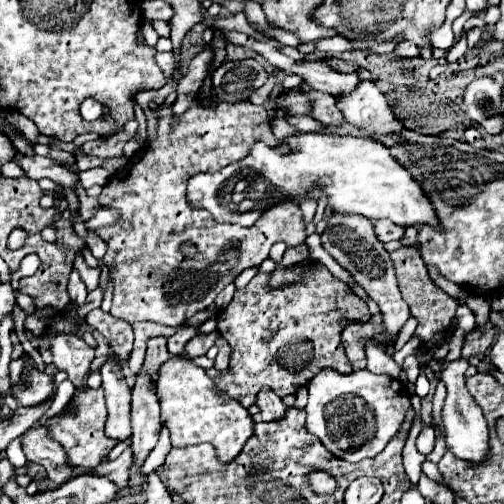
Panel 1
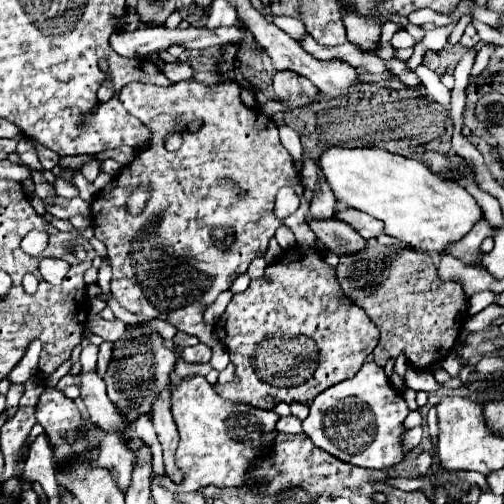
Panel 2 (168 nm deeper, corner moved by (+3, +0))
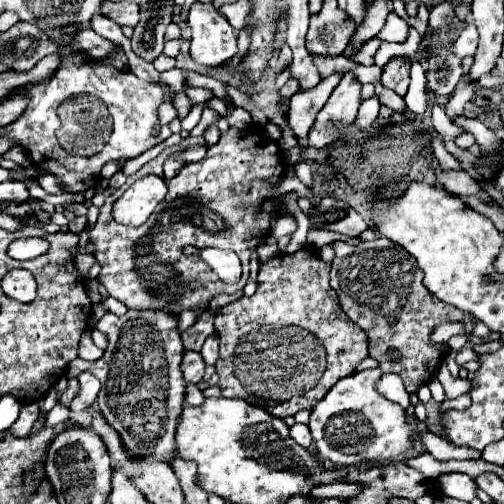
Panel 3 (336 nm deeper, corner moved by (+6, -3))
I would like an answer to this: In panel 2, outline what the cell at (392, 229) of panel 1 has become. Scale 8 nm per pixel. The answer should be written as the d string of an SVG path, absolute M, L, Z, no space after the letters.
M337 205L335 215L339 219L347 221L351 227L355 227L355 231L365 239L373 239L373 237L379 237L383 233L383 221L379 221L379 219L375 219L363 211L351 209L347 205Z

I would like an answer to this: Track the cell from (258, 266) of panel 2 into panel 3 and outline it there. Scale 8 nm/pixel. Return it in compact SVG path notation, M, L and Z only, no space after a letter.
M268 236L257 248L259 262L263 264L270 258L279 254L279 249L277 246L277 240L272 236Z

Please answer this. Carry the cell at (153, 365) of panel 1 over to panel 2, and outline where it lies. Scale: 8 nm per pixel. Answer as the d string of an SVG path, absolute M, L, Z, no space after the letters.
M165 387L163 391L159 391L155 395L155 431L159 435L159 443L163 447L163 457L165 457L165 471L167 475L179 483L183 473L179 473L179 469L175 467L175 461L173 461L173 455L175 455L175 449L177 449L177 443L179 443L179 433L175 429L175 421L171 417L171 401L169 401L169 395L171 395L173 387Z

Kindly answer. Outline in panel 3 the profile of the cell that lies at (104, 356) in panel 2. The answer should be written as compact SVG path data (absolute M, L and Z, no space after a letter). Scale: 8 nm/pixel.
M84 334L82 336L82 340L80 340L80 350L78 350L78 358L82 358L82 360L90 360L90 362L94 362L94 360L98 360L98 358L102 358L102 350L92 342L92 338L90 338L90 334Z

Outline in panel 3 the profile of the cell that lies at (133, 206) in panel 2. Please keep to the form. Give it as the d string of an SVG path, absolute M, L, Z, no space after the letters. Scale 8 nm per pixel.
M144 176L136 180L116 202L114 202L114 220L128 226L142 226L152 210L164 200L167 186L158 176Z

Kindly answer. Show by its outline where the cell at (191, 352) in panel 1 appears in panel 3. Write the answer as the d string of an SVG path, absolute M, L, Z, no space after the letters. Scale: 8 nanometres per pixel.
M186 352L184 360L182 360L182 374L186 378L186 382L198 384L204 378L204 360L200 352Z

